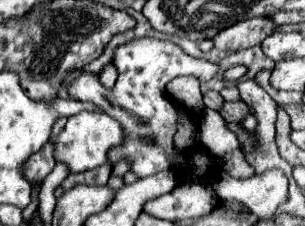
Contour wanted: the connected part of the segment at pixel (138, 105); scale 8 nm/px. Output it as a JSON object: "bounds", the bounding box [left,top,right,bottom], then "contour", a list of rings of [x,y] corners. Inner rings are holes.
{"bounds":[68,38,218,178],"contour":[[[140,38],[132,40],[124,46],[116,48],[116,58],[114,64],[120,72],[116,84],[112,90],[106,90],[98,76],[82,72],[68,88],[70,96],[76,100],[88,100],[96,106],[100,106],[108,116],[118,120],[126,132],[126,144],[122,148],[114,148],[110,152],[110,162],[116,164],[120,158],[130,158],[132,160],[132,172],[138,174],[138,178],[152,176],[160,170],[170,170],[174,168],[172,164],[172,154],[176,154],[176,146],[172,142],[172,136],[176,132],[176,118],[178,118],[178,106],[168,98],[166,94],[166,84],[174,80],[176,76],[182,74],[192,74],[200,78],[202,82],[210,80],[216,72],[218,66],[206,60],[198,60],[182,52],[172,42],[156,40],[156,38]],[[152,136],[156,144],[146,144],[142,138]]]}

